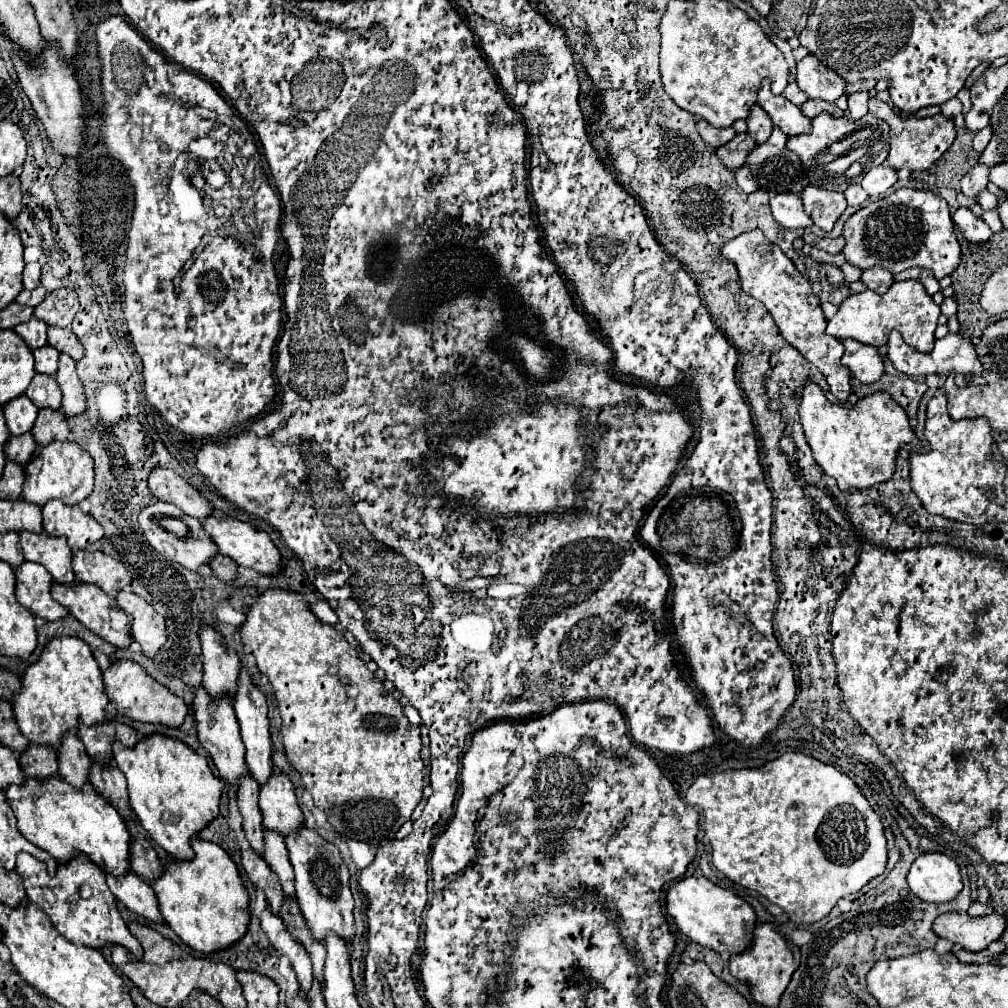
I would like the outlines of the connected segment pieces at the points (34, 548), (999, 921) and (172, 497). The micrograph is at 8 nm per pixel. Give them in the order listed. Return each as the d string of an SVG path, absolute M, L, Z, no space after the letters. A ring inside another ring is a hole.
M20 532L20 544L28 562L42 564L58 584L76 584L72 570L72 550L66 538L52 538L46 532Z
M946 912L934 922L934 932L940 938L960 944L964 950L970 952L980 952L988 948L990 942L1002 936L1004 928L1006 918L1002 918L1002 914L986 914L980 918L972 918L960 912Z
M164 468L152 470L148 486L158 500L178 506L188 516L194 518L212 516L214 508L210 506L210 502L174 470L164 470Z

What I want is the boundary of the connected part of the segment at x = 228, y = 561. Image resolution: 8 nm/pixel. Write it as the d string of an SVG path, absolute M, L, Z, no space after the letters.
M218 554L218 556L212 560L210 568L214 570L216 578L222 580L224 584L232 584L232 582L236 580L236 576L238 576L238 564L236 564L232 558L222 556L222 554Z

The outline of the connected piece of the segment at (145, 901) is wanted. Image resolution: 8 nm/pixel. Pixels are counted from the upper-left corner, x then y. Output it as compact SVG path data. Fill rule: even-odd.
M126 874L124 878L112 878L106 876L106 882L110 886L110 892L134 914L150 920L150 922L162 922L162 914L158 910L158 900L154 896L152 886L148 886L142 878L136 874Z

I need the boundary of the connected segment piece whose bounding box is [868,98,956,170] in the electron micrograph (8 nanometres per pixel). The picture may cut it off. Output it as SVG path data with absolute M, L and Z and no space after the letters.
M870 98L868 102L870 114L882 118L890 126L890 154L888 154L888 166L894 170L928 170L954 142L956 138L956 126L952 118L946 118L942 114L928 116L928 118L916 118L916 116L898 116L886 102L880 102L878 98Z

